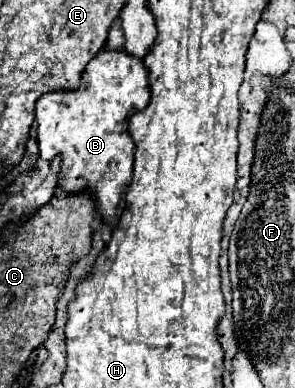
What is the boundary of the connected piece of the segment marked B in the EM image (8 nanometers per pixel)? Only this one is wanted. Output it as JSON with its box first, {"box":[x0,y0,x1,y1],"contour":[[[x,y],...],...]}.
{"box":[36,47,150,227],"contour":[[[104,47],[82,71],[80,87],[74,91],[50,91],[36,101],[36,139],[40,145],[40,157],[52,161],[56,155],[62,155],[62,167],[58,175],[58,191],[74,193],[90,187],[96,195],[98,211],[102,219],[116,227],[120,219],[120,203],[126,195],[126,187],[132,179],[132,161],[134,161],[134,141],[128,133],[128,119],[136,111],[144,109],[150,101],[150,71],[146,71],[142,59],[130,55],[124,49]]]}

